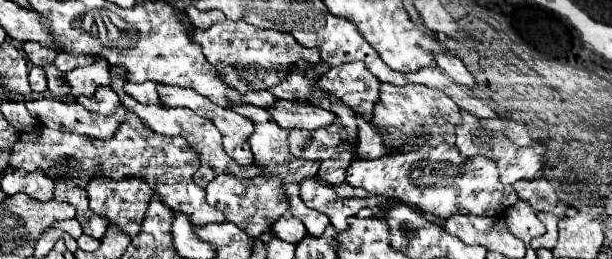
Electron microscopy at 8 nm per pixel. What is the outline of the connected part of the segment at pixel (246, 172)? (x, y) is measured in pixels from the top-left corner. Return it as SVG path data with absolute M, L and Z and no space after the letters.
M112 77L112 85L110 85L110 87L118 93L120 101L126 105L128 111L136 113L152 131L162 133L162 135L180 135L180 137L184 137L184 139L198 151L200 161L202 161L202 167L198 169L198 173L194 173L194 181L196 181L200 187L206 187L206 185L208 185L216 175L220 175L220 173L224 173L224 175L234 175L234 177L256 177L256 175L260 175L260 171L262 171L260 167L256 167L256 165L252 165L252 167L242 167L242 165L238 165L236 161L232 161L232 159L224 153L224 149L222 149L222 139L220 139L220 131L218 131L210 121L200 119L196 113L192 113L192 111L188 111L188 109L184 109L184 107L180 107L180 109L164 109L164 107L158 107L158 105L140 105L138 101L134 101L132 97L128 97L128 95L122 91L122 85L124 85L122 79Z

